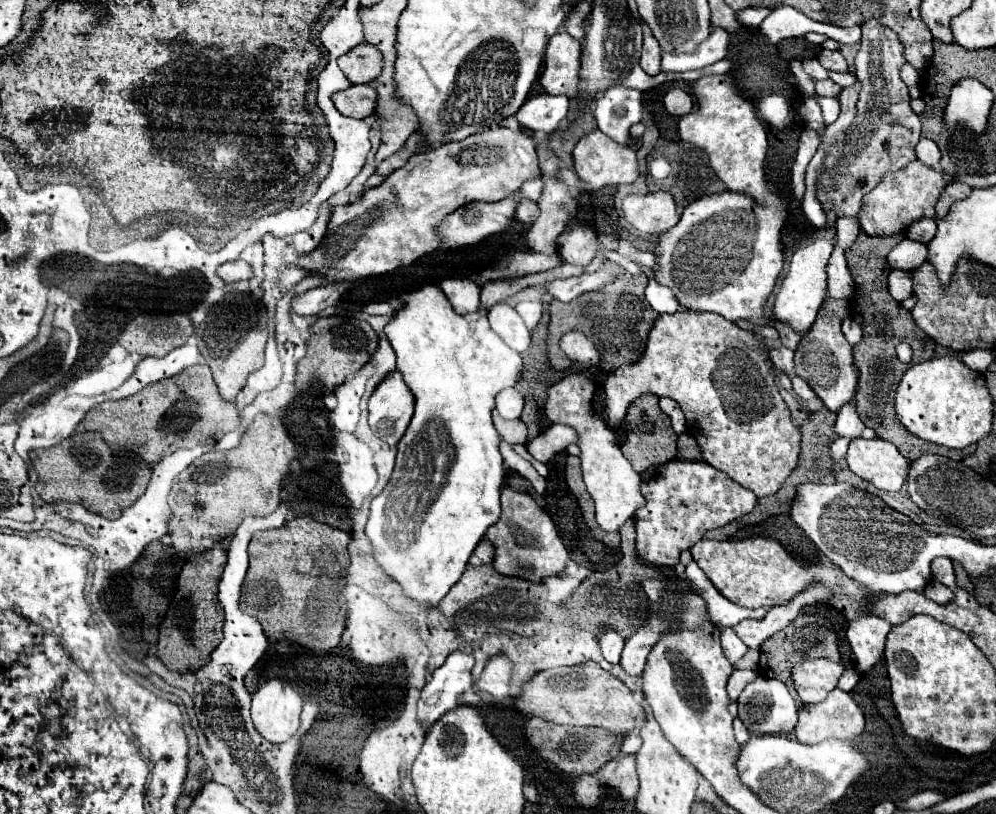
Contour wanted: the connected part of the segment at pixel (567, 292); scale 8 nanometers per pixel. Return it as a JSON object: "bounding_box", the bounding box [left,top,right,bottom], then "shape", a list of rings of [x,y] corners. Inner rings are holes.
{"bounding_box":[545,271,613,303],"shape":[[[597,271],[595,275],[579,275],[579,277],[569,277],[569,279],[557,279],[557,281],[547,283],[545,291],[563,303],[569,303],[569,301],[577,299],[581,293],[599,289],[601,285],[609,283],[611,275],[613,275],[613,271],[609,271],[609,275],[601,275],[601,271]]]}

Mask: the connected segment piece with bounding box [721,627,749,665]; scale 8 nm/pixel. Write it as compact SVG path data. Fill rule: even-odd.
M725 627L721 631L721 645L723 645L723 651L725 651L725 657L735 665L749 649L745 647L745 643L735 635L735 631L731 627Z

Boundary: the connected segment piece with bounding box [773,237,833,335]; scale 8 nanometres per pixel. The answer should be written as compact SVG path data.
M817 237L809 243L805 243L801 249L797 249L793 253L791 265L789 265L789 273L783 279L781 291L775 299L775 317L783 323L787 323L789 327L793 327L797 333L805 333L813 321L817 319L817 313L827 297L827 275L825 275L825 267L829 261L829 255L833 251L833 245L829 241L825 241L823 237Z

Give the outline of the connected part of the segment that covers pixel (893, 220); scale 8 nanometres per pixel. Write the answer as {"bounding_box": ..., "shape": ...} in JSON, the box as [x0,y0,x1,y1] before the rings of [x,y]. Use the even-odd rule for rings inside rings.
{"bounding_box":[859,161,945,235],"shape":[[[913,161],[904,169],[888,173],[873,191],[863,197],[863,209],[859,215],[859,223],[867,235],[895,235],[907,231],[907,227],[923,217],[935,217],[935,203],[945,189],[943,173],[921,163]]]}

